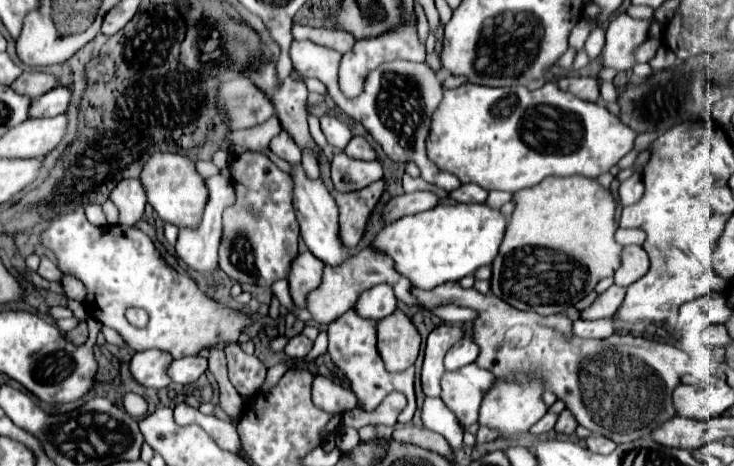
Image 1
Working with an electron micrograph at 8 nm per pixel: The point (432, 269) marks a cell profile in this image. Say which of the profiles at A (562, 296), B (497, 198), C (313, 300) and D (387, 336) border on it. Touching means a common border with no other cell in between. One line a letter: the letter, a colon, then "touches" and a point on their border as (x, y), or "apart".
A: touches (502, 241)
B: touches (492, 206)
C: touches (393, 263)
D: apart

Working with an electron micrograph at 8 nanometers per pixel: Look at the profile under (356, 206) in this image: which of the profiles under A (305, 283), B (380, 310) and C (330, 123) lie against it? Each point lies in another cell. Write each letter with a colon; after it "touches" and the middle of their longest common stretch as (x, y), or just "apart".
A: apart
B: apart
C: apart

